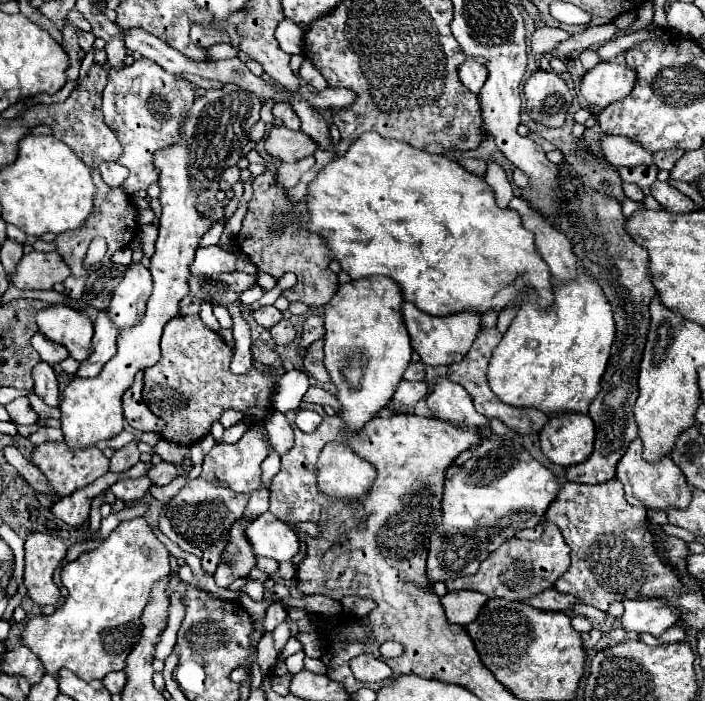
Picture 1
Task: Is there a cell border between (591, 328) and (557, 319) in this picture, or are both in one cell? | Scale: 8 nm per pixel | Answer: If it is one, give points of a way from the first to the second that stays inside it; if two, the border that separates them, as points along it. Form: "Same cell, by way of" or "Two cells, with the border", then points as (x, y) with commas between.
Same cell, by way of (574, 323)

